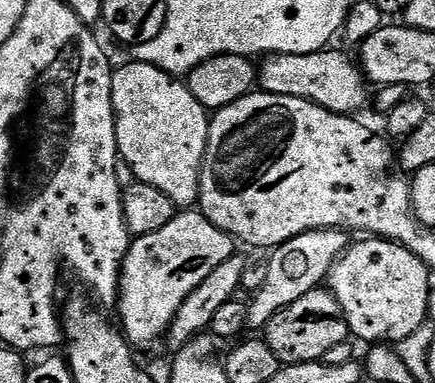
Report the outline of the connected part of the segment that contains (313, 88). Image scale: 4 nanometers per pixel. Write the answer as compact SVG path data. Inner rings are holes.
M327 48L322 51L319 51L317 53L307 53L307 54L301 54L301 53L279 53L279 54L271 54L266 55L262 62L260 63L260 66L257 70L257 84L260 88L260 91L262 93L267 93L271 95L281 95L281 96L297 96L299 99L309 99L313 103L317 103L319 107L325 108L327 111L332 111L334 114L355 114L358 113L359 109L361 109L366 100L368 103L369 100L369 94L367 98L367 89L368 85L366 84L366 81L362 74L362 69L356 64L356 61L351 57L351 59L343 52L339 52L337 50L331 50L332 48Z

